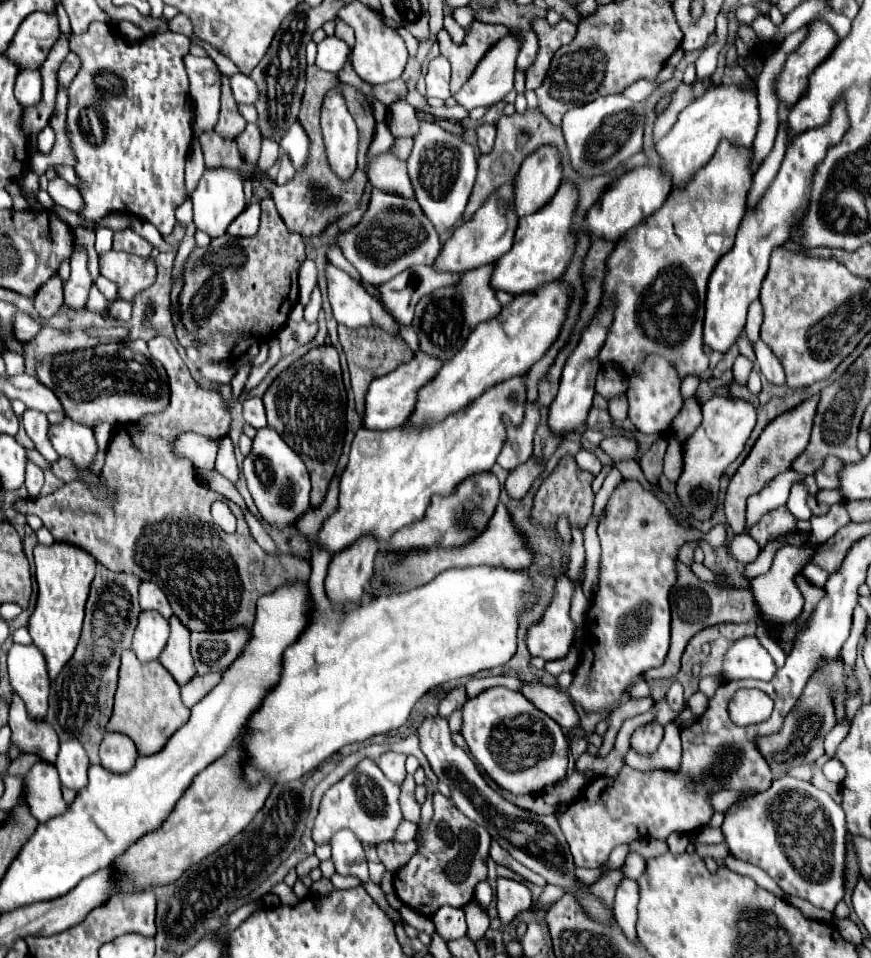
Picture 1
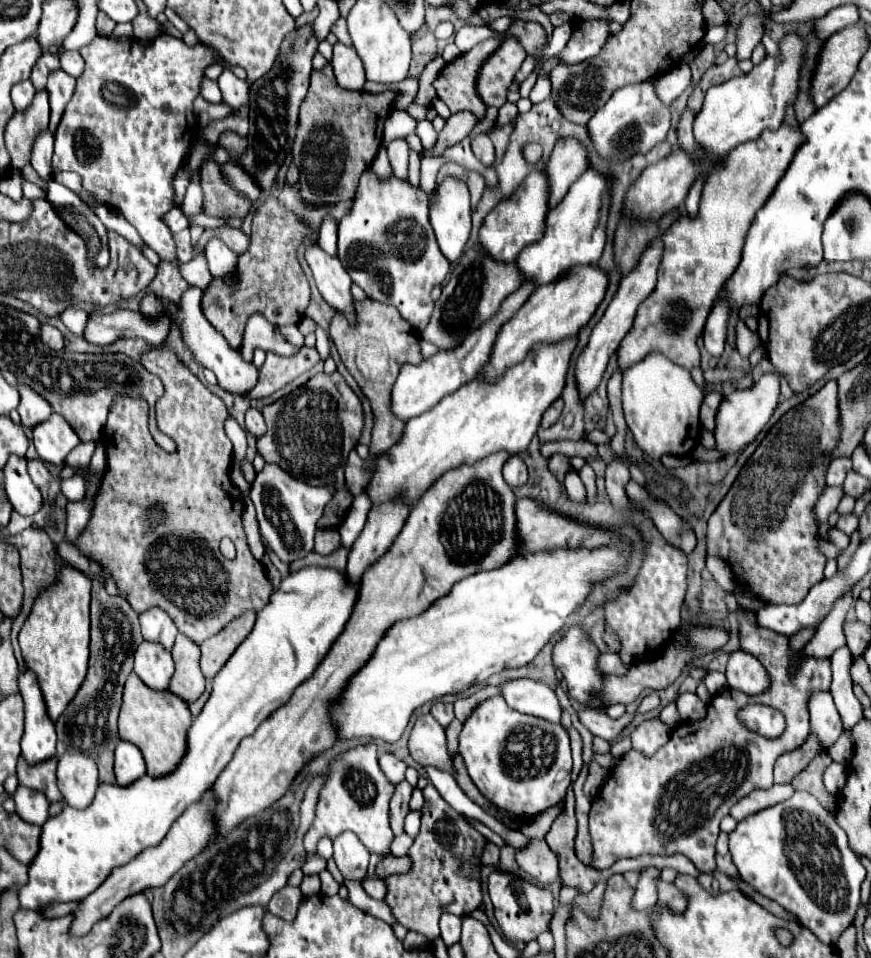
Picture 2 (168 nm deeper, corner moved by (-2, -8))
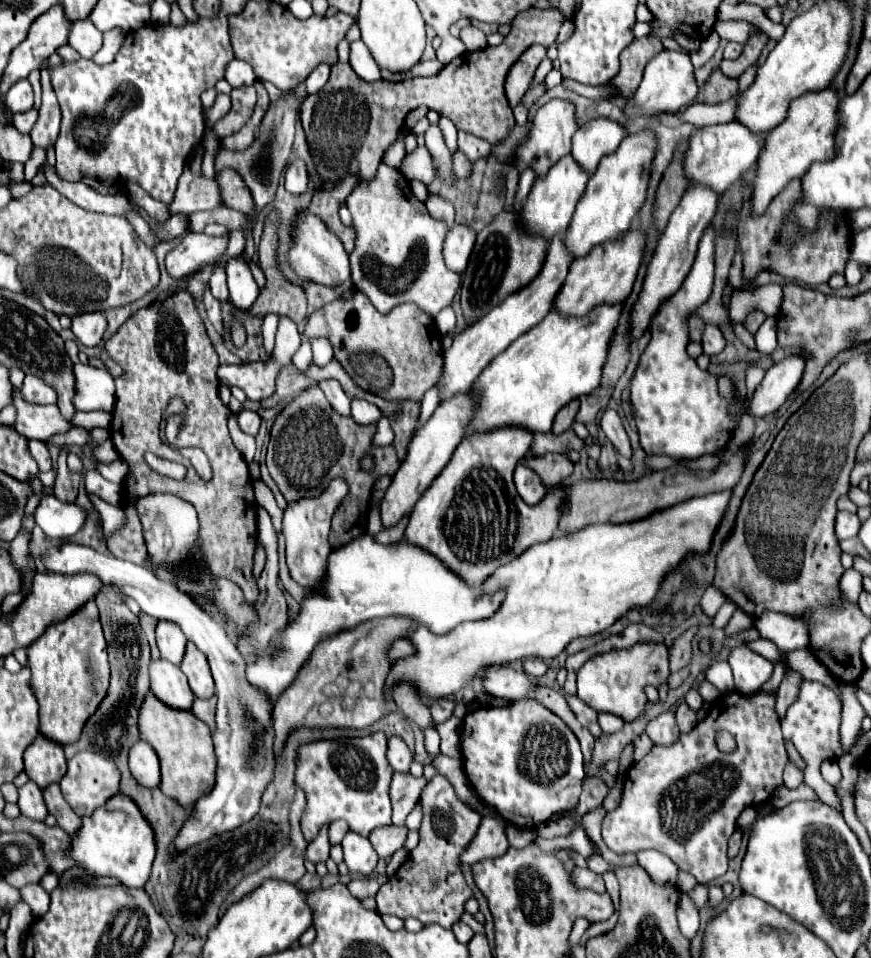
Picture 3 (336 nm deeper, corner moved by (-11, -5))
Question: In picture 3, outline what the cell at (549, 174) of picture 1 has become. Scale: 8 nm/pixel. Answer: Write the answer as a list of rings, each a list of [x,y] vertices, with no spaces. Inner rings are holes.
[[[595,118],[585,122],[573,136],[573,150],[571,156],[589,172],[593,174],[599,160],[621,144],[621,140],[629,134],[625,126],[611,118]]]

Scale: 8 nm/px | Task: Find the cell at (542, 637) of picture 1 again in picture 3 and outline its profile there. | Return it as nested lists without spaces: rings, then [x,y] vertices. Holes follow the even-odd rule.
[[[637,642],[627,650],[611,650],[599,658],[589,658],[577,670],[577,696],[597,712],[609,712],[623,722],[635,722],[647,704],[645,686],[659,686],[667,678],[667,646],[663,642]]]

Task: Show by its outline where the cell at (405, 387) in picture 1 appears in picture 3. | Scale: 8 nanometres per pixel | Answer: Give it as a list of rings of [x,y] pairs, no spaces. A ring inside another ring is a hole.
[[[553,236],[553,240],[549,242],[549,252],[547,252],[547,258],[545,258],[545,264],[543,264],[539,276],[535,280],[531,280],[519,292],[513,292],[511,296],[507,296],[507,300],[503,300],[499,306],[495,306],[487,316],[483,316],[483,320],[477,320],[463,334],[453,338],[451,348],[445,350],[445,354],[443,354],[443,372],[439,378],[441,400],[447,400],[453,394],[465,392],[467,388],[471,388],[471,384],[477,380],[479,372],[483,372],[483,368],[495,356],[505,352],[505,348],[509,344],[513,344],[521,334],[525,334],[529,328],[539,324],[549,314],[549,310],[553,308],[553,302],[559,294],[559,288],[563,286],[563,280],[569,272],[571,262],[573,262],[571,256],[567,256],[567,250],[563,248],[563,238]]]

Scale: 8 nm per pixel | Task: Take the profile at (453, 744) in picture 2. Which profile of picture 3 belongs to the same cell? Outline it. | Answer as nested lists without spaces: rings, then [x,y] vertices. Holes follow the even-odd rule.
[[[451,716],[443,724],[437,724],[435,730],[441,736],[441,752],[453,758],[461,760],[461,750],[459,750],[459,730],[461,730],[461,718]]]

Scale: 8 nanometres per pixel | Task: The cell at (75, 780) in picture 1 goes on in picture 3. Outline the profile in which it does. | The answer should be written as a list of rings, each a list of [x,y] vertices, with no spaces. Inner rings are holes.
[[[79,752],[67,762],[67,772],[61,780],[61,792],[67,804],[75,810],[77,816],[91,816],[91,812],[107,802],[107,798],[119,794],[121,772],[113,758],[99,752]]]

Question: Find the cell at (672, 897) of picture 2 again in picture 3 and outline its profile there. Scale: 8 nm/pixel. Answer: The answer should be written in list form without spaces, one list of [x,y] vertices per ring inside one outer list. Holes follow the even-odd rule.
[[[681,894],[677,918],[679,918],[679,928],[681,928],[683,936],[687,936],[689,940],[695,938],[695,934],[699,932],[699,912],[687,894]]]

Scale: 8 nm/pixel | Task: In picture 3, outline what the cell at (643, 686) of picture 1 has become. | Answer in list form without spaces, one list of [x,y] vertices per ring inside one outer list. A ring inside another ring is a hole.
[[[599,714],[599,726],[601,726],[603,734],[613,734],[623,728],[623,720],[613,714]]]

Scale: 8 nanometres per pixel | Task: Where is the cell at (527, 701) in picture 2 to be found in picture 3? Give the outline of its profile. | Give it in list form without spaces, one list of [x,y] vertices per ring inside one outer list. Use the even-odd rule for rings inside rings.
[[[507,666],[485,668],[481,676],[483,676],[483,690],[487,694],[507,700],[523,700],[533,686],[525,672],[517,672]]]

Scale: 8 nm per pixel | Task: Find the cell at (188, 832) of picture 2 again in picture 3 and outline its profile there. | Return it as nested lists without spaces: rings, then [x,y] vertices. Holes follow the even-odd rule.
[[[73,542],[53,546],[41,554],[41,562],[49,574],[91,572],[99,576],[103,584],[115,582],[115,586],[121,588],[125,596],[131,596],[141,606],[143,612],[147,612],[155,620],[167,620],[167,622],[177,624],[187,636],[187,640],[197,644],[197,648],[209,660],[211,674],[217,686],[217,698],[219,698],[217,714],[215,714],[217,730],[213,734],[215,754],[219,760],[217,782],[215,782],[215,788],[207,796],[199,798],[195,808],[191,808],[191,818],[183,824],[183,828],[179,830],[175,838],[177,848],[185,850],[197,842],[209,840],[211,836],[217,836],[221,832],[235,830],[247,820],[253,820],[253,816],[259,812],[261,796],[267,790],[267,786],[273,782],[273,776],[277,770],[277,760],[273,752],[275,732],[271,732],[273,704],[271,700],[267,700],[267,696],[263,696],[263,692],[259,692],[257,688],[251,688],[249,680],[245,678],[247,658],[235,648],[235,642],[227,636],[225,626],[215,622],[195,602],[187,600],[187,596],[179,592],[177,586],[155,578],[143,566],[119,560],[115,556],[99,554],[89,546],[81,546]]]

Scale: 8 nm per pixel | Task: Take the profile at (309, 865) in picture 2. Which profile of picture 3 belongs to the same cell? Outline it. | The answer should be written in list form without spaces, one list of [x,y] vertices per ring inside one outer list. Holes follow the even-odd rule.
[[[325,824],[323,826],[323,830],[321,830],[321,834],[319,834],[319,838],[315,838],[313,842],[309,842],[309,846],[307,846],[307,860],[311,860],[313,864],[317,864],[317,862],[325,862],[327,858],[329,858],[329,824]]]

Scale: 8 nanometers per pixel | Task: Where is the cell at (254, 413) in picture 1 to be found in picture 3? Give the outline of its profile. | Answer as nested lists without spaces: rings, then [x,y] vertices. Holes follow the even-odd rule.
[[[239,410],[237,412],[237,424],[239,428],[249,434],[249,436],[255,436],[259,432],[259,424],[261,424],[261,418],[257,412],[249,412],[249,410]]]

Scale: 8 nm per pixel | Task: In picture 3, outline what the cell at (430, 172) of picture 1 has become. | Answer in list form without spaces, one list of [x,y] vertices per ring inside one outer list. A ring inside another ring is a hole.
[[[455,226],[443,244],[443,254],[447,268],[455,272],[463,272],[467,268],[473,244],[475,244],[475,232],[469,226]]]

